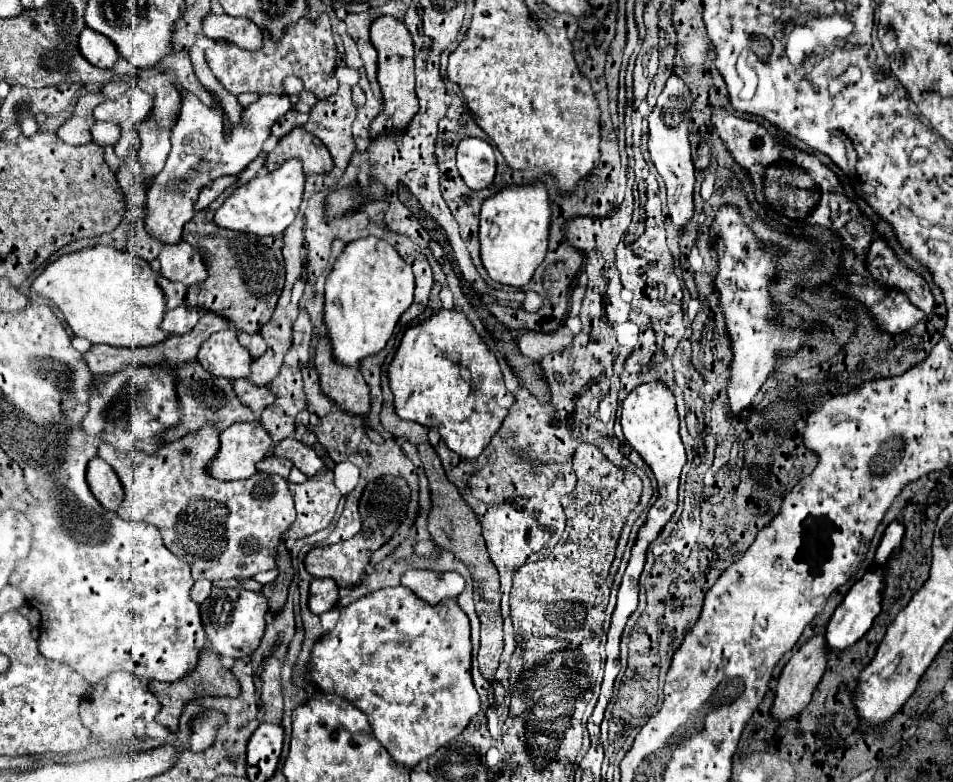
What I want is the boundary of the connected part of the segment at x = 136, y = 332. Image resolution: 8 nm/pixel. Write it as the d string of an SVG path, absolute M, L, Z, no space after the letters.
M95 246L61 256L35 278L31 288L59 306L75 336L87 338L93 344L143 348L169 338L161 330L167 308L165 294L157 286L151 266L125 250Z

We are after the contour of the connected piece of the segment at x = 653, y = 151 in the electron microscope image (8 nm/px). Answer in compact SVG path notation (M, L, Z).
M671 74L667 80L661 96L657 98L657 106L649 116L649 154L655 162L659 176L667 188L667 206L673 224L679 228L689 222L693 216L693 184L695 184L695 166L691 158L691 144L689 144L689 114L691 114L691 92L687 84L677 76Z

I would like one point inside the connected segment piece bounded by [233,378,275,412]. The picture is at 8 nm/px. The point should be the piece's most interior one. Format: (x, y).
(256, 397)

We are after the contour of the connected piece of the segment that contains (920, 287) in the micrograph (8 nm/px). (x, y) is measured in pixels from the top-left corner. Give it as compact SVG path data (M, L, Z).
M877 236L873 240L869 256L867 256L867 270L883 286L901 288L909 296L909 300L917 308L921 308L925 314L933 310L935 298L931 294L927 280L897 260L895 250L889 246L885 236Z

